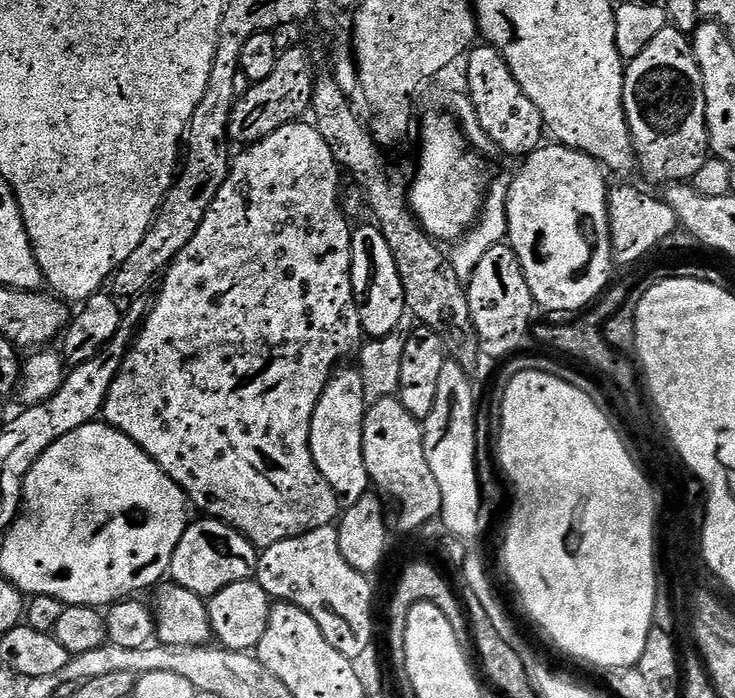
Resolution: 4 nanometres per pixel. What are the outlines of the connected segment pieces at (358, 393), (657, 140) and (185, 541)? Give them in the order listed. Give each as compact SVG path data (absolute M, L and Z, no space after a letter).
M341 367L328 381L318 398L318 406L310 422L310 454L314 458L314 466L326 478L326 482L334 490L337 501L344 508L354 506L364 496L369 495L370 488L364 484L366 458L362 450L362 434L364 433L364 387L360 384L360 369Z
M669 26L662 30L634 58L624 74L624 113L628 119L628 126L632 129L632 139L639 159L644 160L644 172L652 180L657 180L661 186L673 182L688 182L710 158L708 143L708 119L706 118L706 94L704 93L704 79L692 49L691 39L679 29Z
M200 518L197 524L196 521L189 523L188 529L182 534L182 542L178 542L176 547L176 560L178 564L184 567L184 573L178 576L178 582L183 588L191 592L212 594L234 582L253 579L256 575L257 559L258 549L256 545L251 540L247 540L238 528L233 528L232 525L225 524L222 520Z

